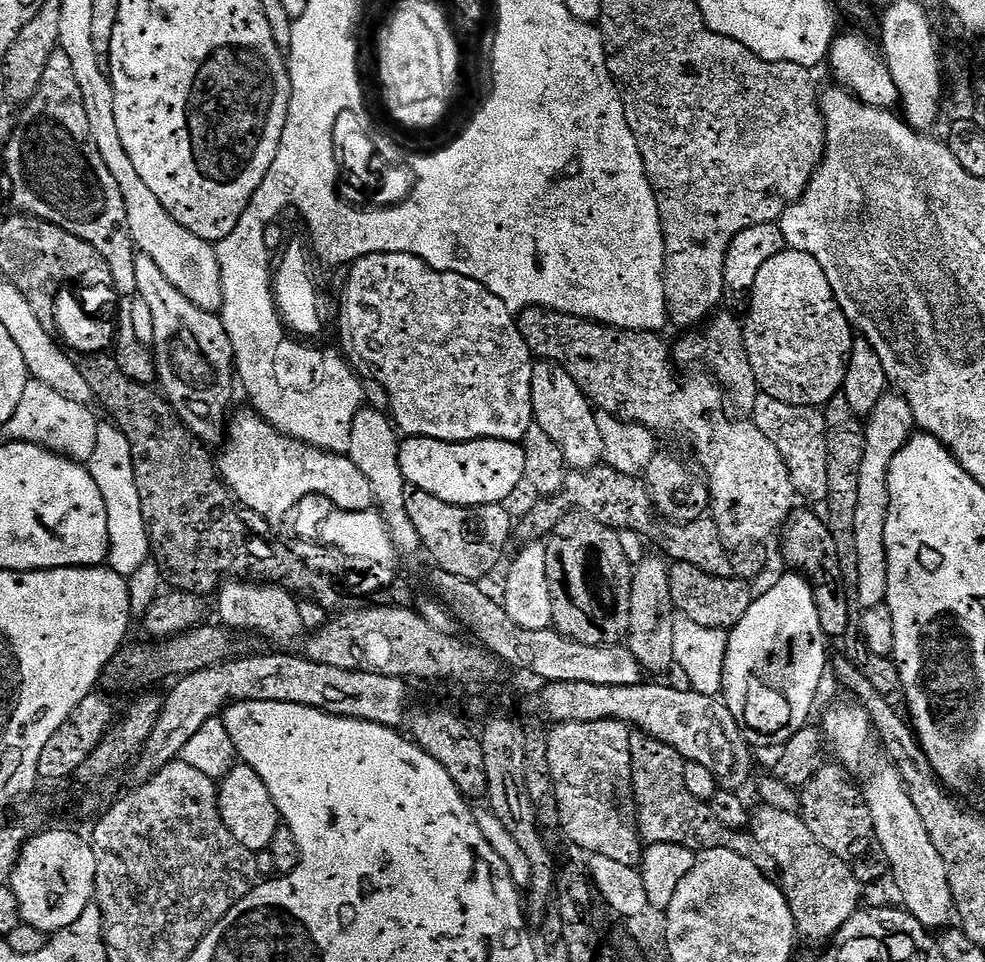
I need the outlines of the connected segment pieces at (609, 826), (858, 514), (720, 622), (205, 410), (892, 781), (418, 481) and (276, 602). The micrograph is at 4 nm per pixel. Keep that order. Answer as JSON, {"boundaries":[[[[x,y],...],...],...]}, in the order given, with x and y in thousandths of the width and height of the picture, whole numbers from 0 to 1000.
{"boundaries":[[[[584,748],[578,753],[564,753],[561,758],[554,766],[554,772],[557,775],[558,805],[561,806],[571,865],[590,881],[590,887],[614,890],[622,896],[632,896],[641,902],[647,901],[652,893],[652,874],[650,853],[646,851],[646,826],[642,816],[640,765],[643,758],[632,748]]],[[[909,405],[891,414],[891,422],[880,432],[877,442],[879,472],[876,473],[875,493],[872,494],[871,526],[868,531],[868,565],[871,567],[872,625],[879,632],[898,627],[902,622],[902,581],[899,580],[899,534],[904,526],[902,490],[908,472],[916,468],[931,448],[924,418]]],[[[685,583],[679,589],[678,600],[680,601],[682,627],[686,629],[687,637],[693,643],[706,647],[709,651],[718,654],[742,656],[743,652],[753,644],[768,621],[758,602],[747,599],[741,602],[731,602],[728,599],[717,597],[709,588],[701,588],[701,584]]],[[[139,265],[136,289],[138,308],[152,318],[156,328],[154,362],[166,415],[202,457],[212,464],[226,463],[234,440],[231,423],[236,420],[236,402],[239,404],[242,399],[238,364],[226,332],[220,325],[197,318],[197,314],[160,281],[156,268]]],[[[905,796],[891,799],[882,809],[881,819],[876,820],[876,825],[887,850],[891,875],[895,875],[901,901],[906,901],[910,923],[918,935],[917,943],[928,954],[932,954],[937,965],[957,966],[963,959],[961,956],[969,952],[964,917],[960,913],[960,896],[956,896],[956,888],[948,884],[948,875],[944,875],[944,867],[940,867],[940,858],[928,839],[928,834],[924,834],[924,825],[912,800]]],[[[416,453],[407,456],[404,480],[408,484],[411,503],[432,509],[432,514],[441,514],[441,518],[449,522],[470,528],[516,522],[527,503],[533,500],[534,493],[534,472],[523,457],[471,457],[468,462],[458,462],[452,457]]],[[[240,601],[228,606],[222,612],[222,620],[222,648],[241,658],[243,658],[242,656],[261,657],[262,660],[277,665],[280,668],[277,670],[280,672],[292,672],[295,665],[301,665],[305,660],[307,660],[306,662],[310,660],[311,656],[305,637],[305,624],[297,616],[290,614],[289,611],[275,605],[253,605],[248,601]]]]}

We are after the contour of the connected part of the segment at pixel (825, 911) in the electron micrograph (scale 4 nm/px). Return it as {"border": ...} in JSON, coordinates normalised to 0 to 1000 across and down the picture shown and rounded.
{"border":[[[775,835],[770,840],[769,844],[766,841],[762,845],[761,864],[768,871],[771,885],[773,887],[777,886],[788,897],[788,902],[792,905],[790,918],[806,952],[809,970],[815,976],[817,973],[820,977],[844,978],[845,974],[849,972],[849,968],[855,965],[856,960],[874,943],[874,916],[869,914],[869,909],[864,898],[853,894],[847,888],[843,888],[843,884],[839,884],[831,877],[826,871],[826,867],[822,867],[818,854],[812,847],[788,842],[785,838]]]}

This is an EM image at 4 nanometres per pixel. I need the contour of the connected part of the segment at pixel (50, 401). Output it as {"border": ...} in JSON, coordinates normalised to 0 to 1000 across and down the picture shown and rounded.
{"border":[[[29,394],[22,418],[14,426],[14,435],[6,443],[7,456],[22,462],[38,462],[52,470],[58,470],[69,478],[87,480],[95,472],[95,459],[99,459],[99,447],[103,442],[97,438],[94,425],[88,420],[71,418],[59,405],[47,401],[47,397]]]}

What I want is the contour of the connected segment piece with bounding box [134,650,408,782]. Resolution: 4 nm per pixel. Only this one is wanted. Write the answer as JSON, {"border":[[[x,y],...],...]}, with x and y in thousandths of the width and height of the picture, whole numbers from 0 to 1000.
{"border":[[[276,676],[273,682],[248,682],[245,686],[241,684],[228,685],[226,690],[216,690],[214,694],[209,696],[201,696],[195,699],[192,703],[182,704],[178,708],[179,711],[172,719],[169,719],[166,723],[166,741],[160,746],[160,755],[156,755],[156,763],[152,763],[152,767],[148,771],[148,775],[142,781],[140,789],[137,791],[136,799],[138,798],[139,812],[145,813],[151,811],[156,805],[160,805],[160,800],[164,800],[170,796],[174,790],[180,789],[186,783],[189,771],[193,771],[193,767],[197,767],[197,763],[201,763],[201,759],[205,759],[205,755],[215,748],[222,745],[226,741],[227,737],[232,732],[239,732],[241,728],[253,728],[254,730],[294,730],[295,732],[302,732],[303,734],[315,734],[316,736],[322,736],[333,742],[339,742],[340,744],[350,744],[351,746],[359,746],[360,748],[371,748],[372,751],[380,751],[381,753],[387,753],[393,757],[405,758],[407,754],[411,752],[412,743],[410,739],[414,736],[414,715],[409,706],[404,703],[389,703],[388,701],[380,701],[379,699],[360,699],[359,696],[347,696],[343,692],[331,692],[330,690],[324,690],[318,686],[313,685],[308,680],[302,680],[302,682],[295,682],[292,676]]]}

